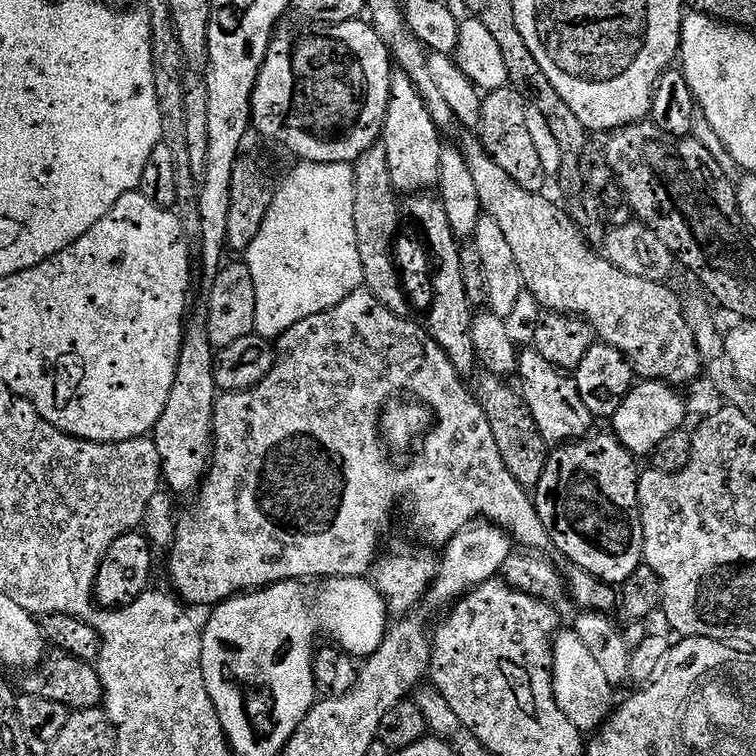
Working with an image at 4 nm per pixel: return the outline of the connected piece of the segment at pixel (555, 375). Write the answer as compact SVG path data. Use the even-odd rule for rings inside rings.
M524 350L520 352L519 380L519 391L528 404L530 414L534 414L534 422L545 444L570 444L574 440L585 439L593 431L594 418L590 410L586 410L586 402L582 402L582 394L578 392L576 381L567 371L551 365L535 350Z

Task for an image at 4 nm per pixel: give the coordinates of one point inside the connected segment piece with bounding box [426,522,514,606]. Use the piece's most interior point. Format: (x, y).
(476, 555)

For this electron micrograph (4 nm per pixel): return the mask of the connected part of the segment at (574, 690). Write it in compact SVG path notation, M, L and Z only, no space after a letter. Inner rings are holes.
M560 630L552 642L552 684L554 698L566 718L583 734L592 734L612 715L614 687L590 652L579 631Z

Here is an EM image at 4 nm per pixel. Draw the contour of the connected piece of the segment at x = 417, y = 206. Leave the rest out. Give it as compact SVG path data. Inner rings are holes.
M427 192L407 197L402 208L412 208L412 212L420 216L420 222L425 225L425 231L428 232L433 249L437 252L436 292L440 292L440 296L436 296L436 312L432 313L432 325L427 328L428 332L446 351L451 364L461 375L473 375L478 366L472 336L474 310L466 296L460 252L462 246L459 237L453 232L445 204L437 195Z

